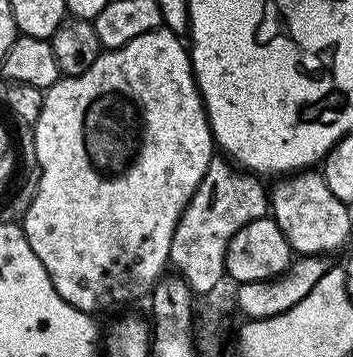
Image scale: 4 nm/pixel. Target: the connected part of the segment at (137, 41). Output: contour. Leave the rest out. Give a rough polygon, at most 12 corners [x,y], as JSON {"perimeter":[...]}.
{"perimeter":[[181,35],[44,91],[22,229],[58,296],[151,295],[214,143]]}

